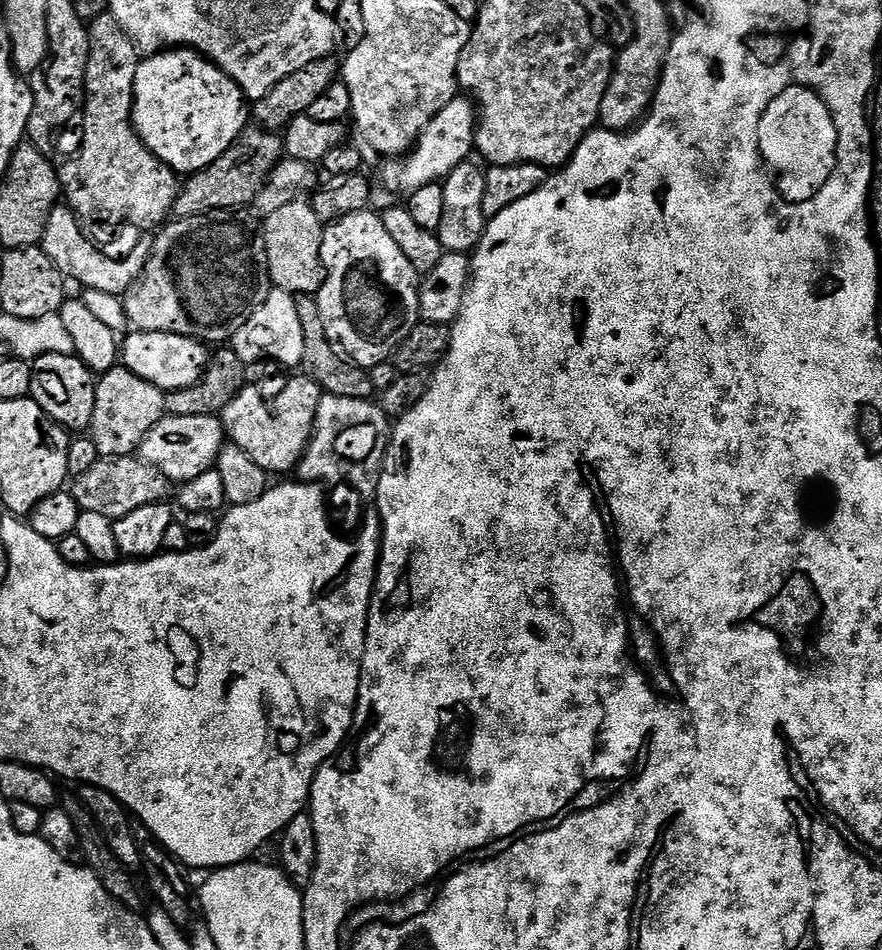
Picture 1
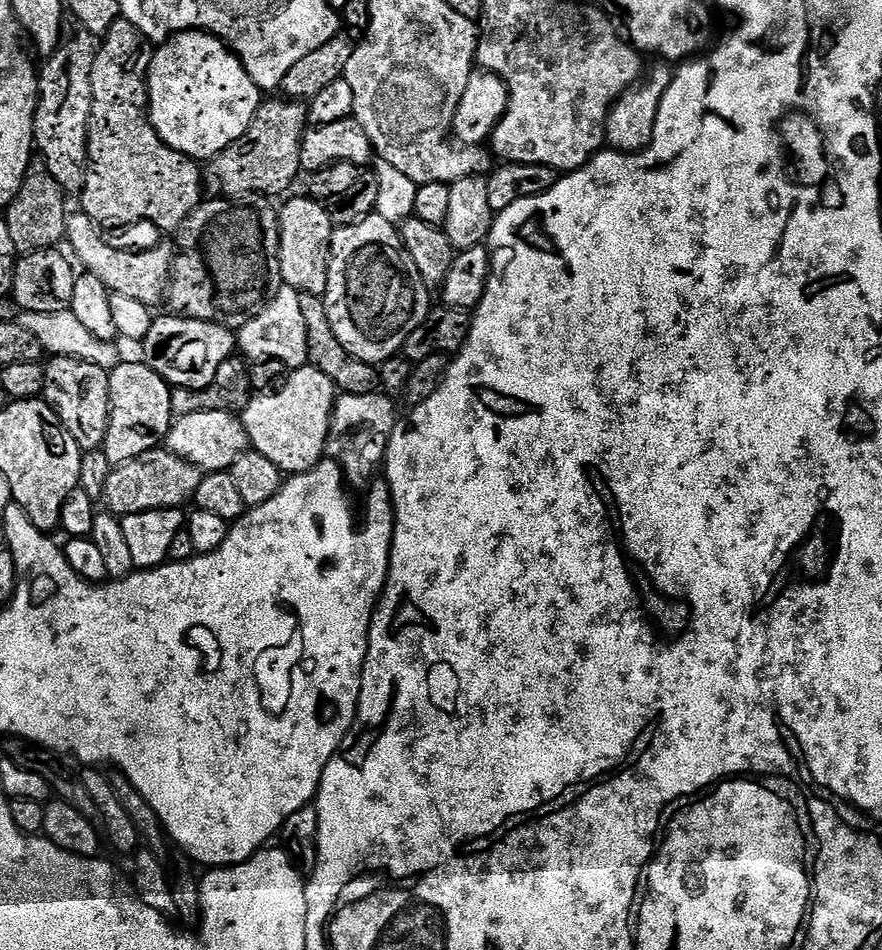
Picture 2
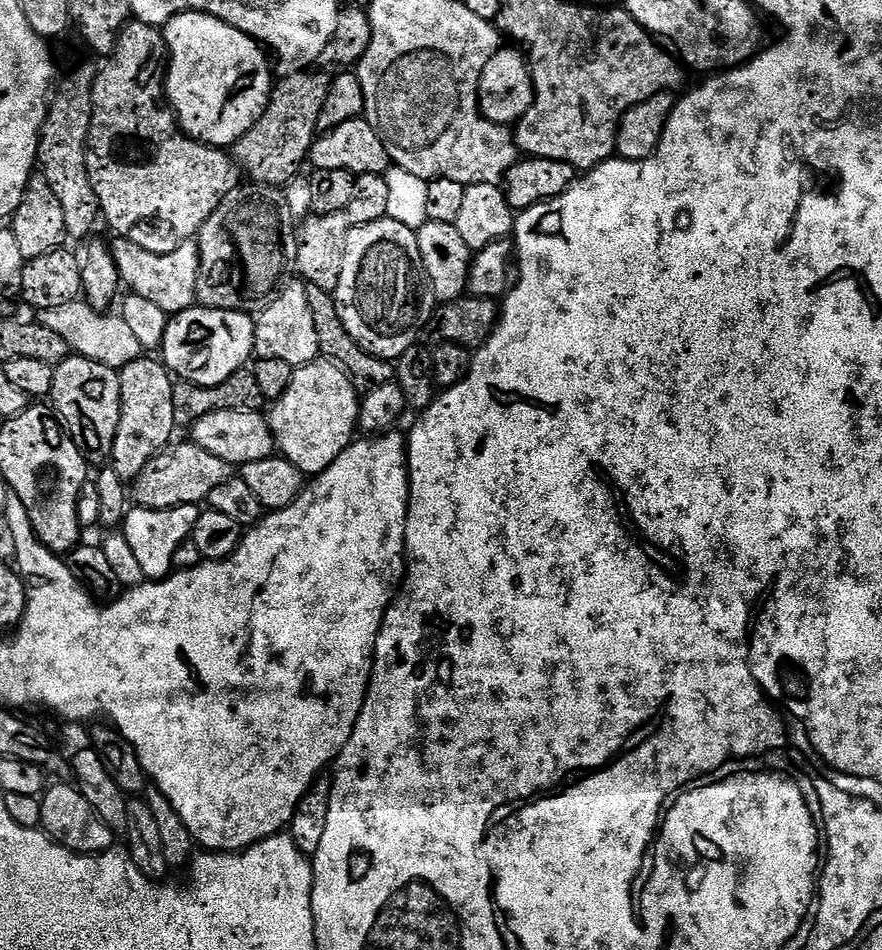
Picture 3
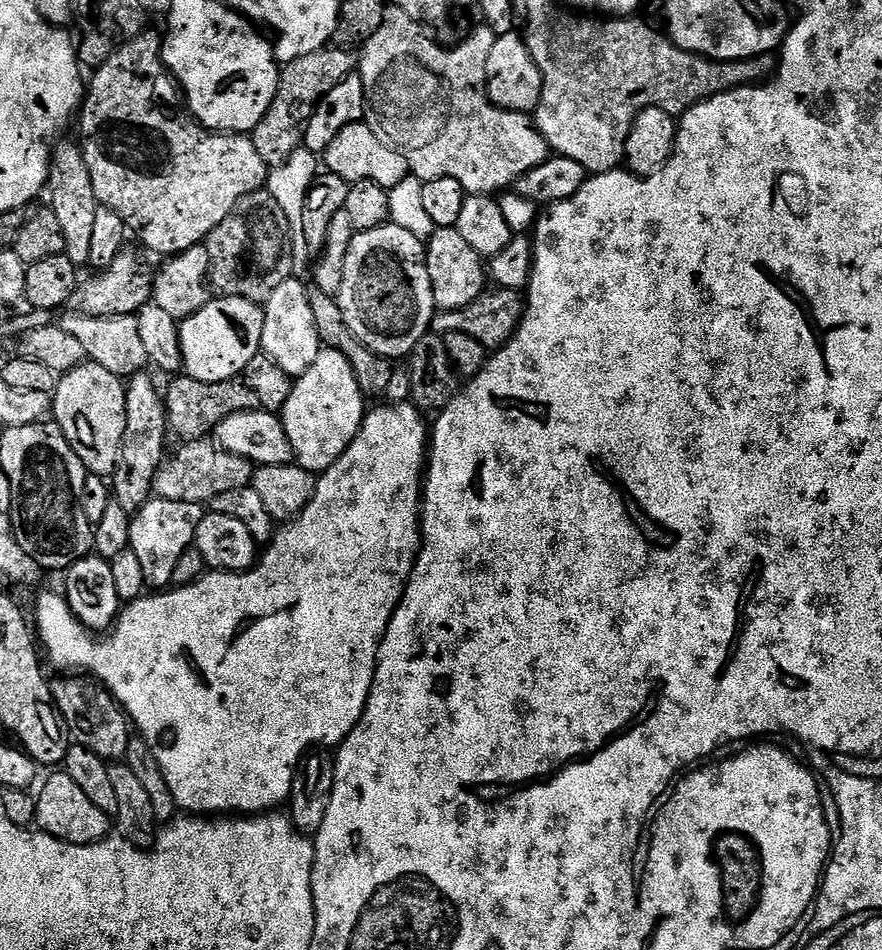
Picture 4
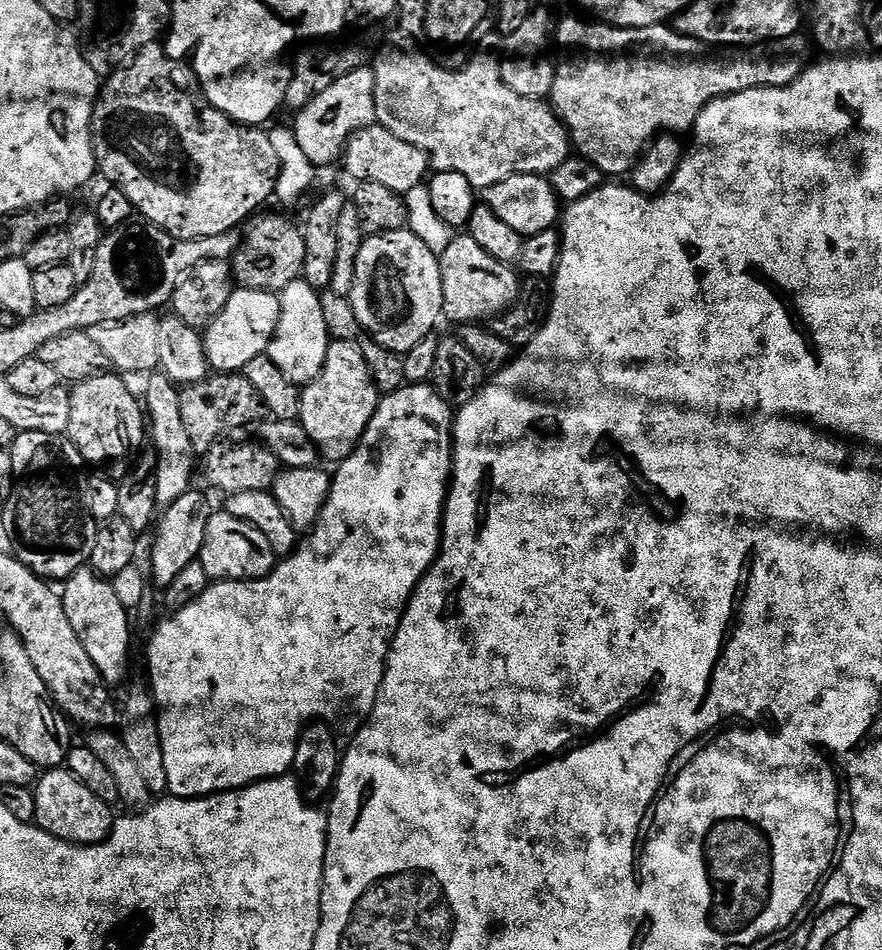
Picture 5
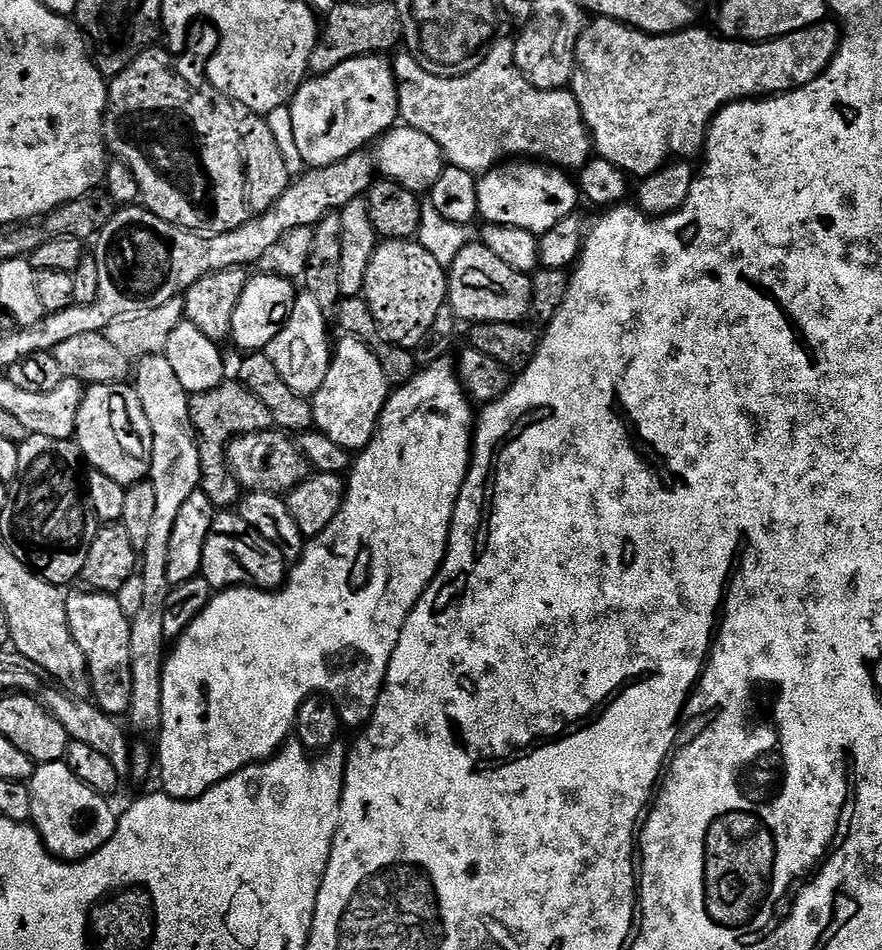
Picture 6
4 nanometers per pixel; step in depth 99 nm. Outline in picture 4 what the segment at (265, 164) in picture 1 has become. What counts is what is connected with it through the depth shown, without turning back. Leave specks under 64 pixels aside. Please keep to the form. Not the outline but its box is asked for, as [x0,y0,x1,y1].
[250,46,357,166]

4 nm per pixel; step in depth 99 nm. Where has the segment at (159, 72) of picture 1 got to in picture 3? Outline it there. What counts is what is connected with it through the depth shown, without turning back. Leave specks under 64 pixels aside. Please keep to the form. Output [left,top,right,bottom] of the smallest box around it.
[162,12,274,149]

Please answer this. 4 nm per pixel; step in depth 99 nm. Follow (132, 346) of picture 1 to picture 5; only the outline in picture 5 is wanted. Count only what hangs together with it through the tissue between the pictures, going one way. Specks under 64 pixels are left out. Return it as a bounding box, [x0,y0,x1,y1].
[203,287,280,374]

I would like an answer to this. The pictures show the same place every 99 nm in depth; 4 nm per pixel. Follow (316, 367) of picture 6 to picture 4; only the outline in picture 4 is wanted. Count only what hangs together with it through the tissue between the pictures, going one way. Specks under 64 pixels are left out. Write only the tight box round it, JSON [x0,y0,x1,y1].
[260,279,322,377]

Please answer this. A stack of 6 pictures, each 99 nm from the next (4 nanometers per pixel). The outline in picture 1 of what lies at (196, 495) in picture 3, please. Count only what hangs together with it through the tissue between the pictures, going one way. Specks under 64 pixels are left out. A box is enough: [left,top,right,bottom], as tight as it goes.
[70,455,174,521]

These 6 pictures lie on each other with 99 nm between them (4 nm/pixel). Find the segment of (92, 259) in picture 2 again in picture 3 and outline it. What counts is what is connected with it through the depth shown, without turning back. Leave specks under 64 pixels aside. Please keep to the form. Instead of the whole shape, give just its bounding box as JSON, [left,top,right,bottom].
[111,236,200,314]

